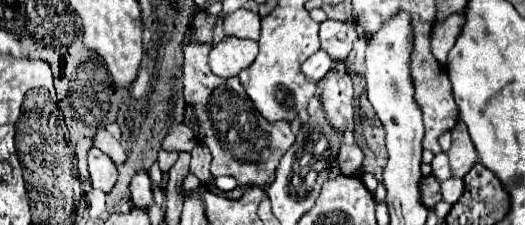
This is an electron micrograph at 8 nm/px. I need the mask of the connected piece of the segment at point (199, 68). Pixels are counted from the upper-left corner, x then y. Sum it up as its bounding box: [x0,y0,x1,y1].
[184,43,296,187]

